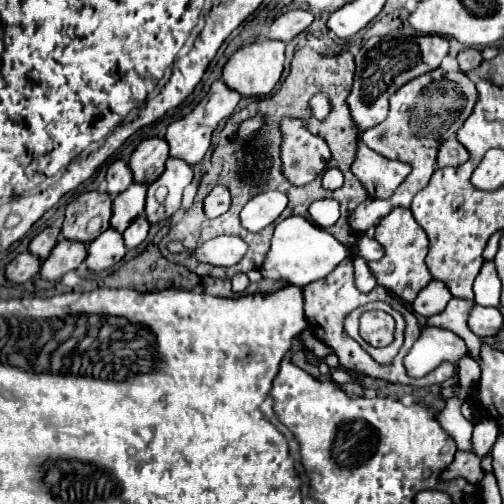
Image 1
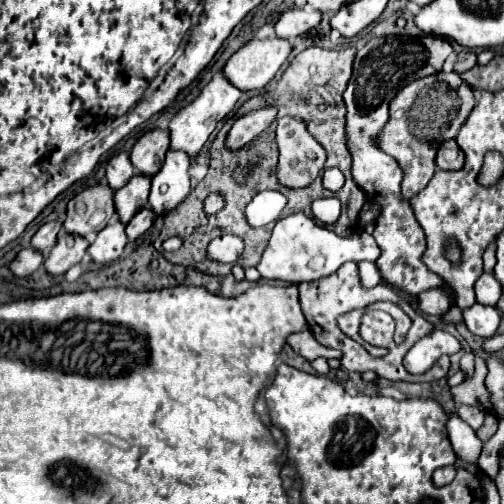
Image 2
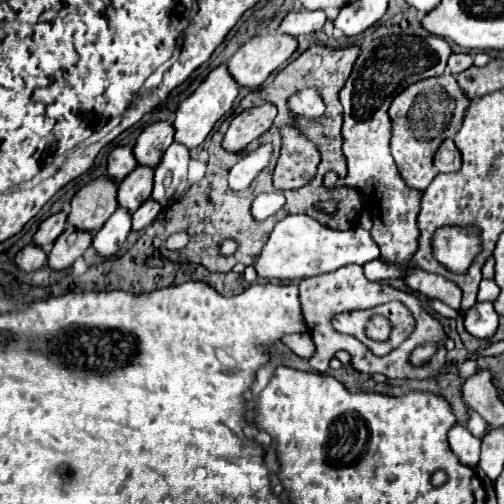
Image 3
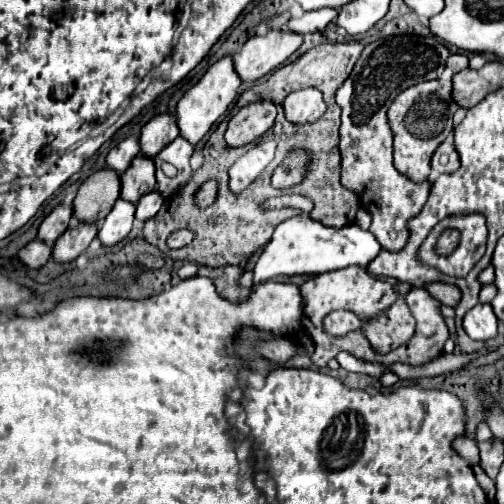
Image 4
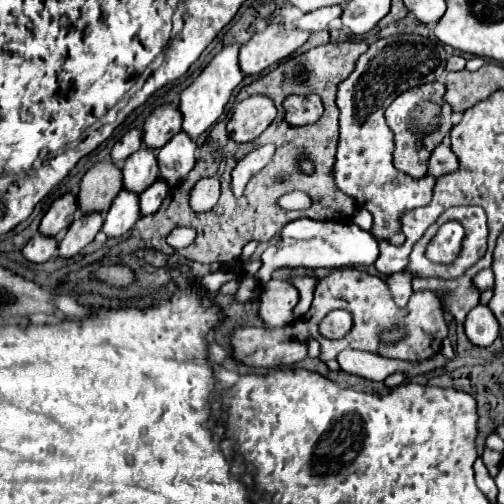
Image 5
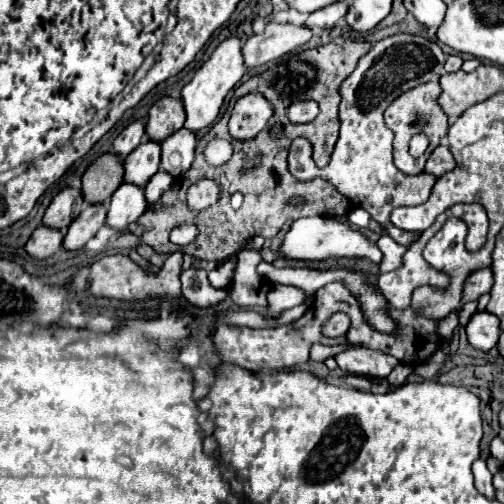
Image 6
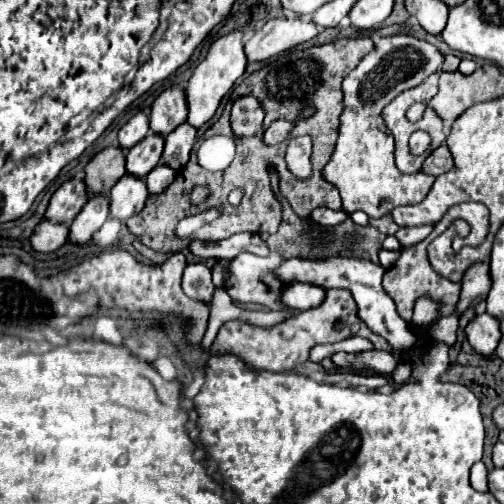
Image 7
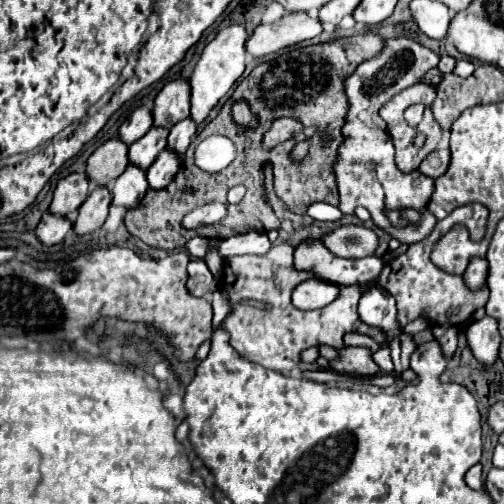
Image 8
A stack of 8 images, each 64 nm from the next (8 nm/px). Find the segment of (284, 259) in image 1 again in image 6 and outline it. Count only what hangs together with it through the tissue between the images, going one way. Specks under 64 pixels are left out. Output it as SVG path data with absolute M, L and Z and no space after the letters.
M316 216L316 218L298 218L294 220L292 228L288 230L284 244L280 248L280 252L272 252L272 250L264 250L262 258L266 262L274 262L278 256L284 258L296 258L296 260L322 260L322 258L332 258L332 256L366 256L372 262L380 264L383 254L378 246L370 244L366 240L366 236L362 236L356 230L350 230L346 224Z

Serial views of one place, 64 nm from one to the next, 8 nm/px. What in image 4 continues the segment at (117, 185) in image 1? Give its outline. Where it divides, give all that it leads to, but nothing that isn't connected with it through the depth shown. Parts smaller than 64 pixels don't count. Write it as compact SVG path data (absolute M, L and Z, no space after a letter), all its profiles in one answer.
M136 136L124 138L118 146L114 146L114 148L110 150L110 154L108 154L108 158L106 158L108 168L112 168L112 170L116 170L118 174L122 174L124 168L130 166L132 158L140 152L138 146L140 146L140 144L138 144L138 138L136 138Z

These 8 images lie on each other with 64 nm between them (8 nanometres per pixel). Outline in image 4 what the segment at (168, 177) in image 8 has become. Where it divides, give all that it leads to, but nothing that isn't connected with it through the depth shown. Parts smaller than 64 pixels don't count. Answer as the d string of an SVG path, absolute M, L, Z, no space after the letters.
M156 190L148 192L146 196L140 198L140 202L136 206L136 218L140 222L146 222L148 218L154 218L158 214L158 210L162 208L162 204L164 204L164 198L160 198L160 192L156 192Z

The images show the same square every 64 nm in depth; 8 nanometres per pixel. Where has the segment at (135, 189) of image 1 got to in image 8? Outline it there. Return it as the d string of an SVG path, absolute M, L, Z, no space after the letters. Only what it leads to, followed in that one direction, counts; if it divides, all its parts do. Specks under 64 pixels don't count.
M152 126L140 140L136 140L130 146L128 158L130 164L136 164L142 170L148 170L148 166L156 160L156 156L166 148L168 130L162 126Z

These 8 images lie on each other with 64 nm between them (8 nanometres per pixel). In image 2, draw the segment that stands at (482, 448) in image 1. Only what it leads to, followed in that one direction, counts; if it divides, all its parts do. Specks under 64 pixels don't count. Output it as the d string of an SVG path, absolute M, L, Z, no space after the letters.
M486 416L482 428L480 428L476 434L478 434L478 438L484 442L484 440L488 440L488 436L492 436L492 434L496 432L496 428L498 428L498 418L494 418L494 416Z

